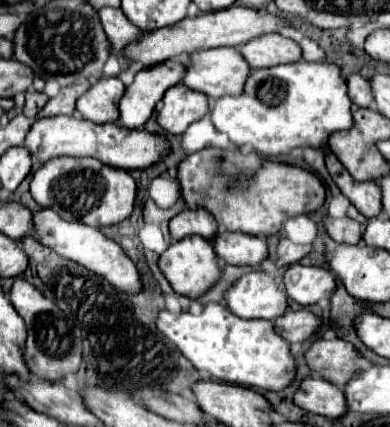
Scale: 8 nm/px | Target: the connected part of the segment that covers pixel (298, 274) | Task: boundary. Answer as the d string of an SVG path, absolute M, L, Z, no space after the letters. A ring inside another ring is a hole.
M294 264L284 274L286 294L302 306L328 300L336 290L336 278L330 270L322 266L302 266Z

